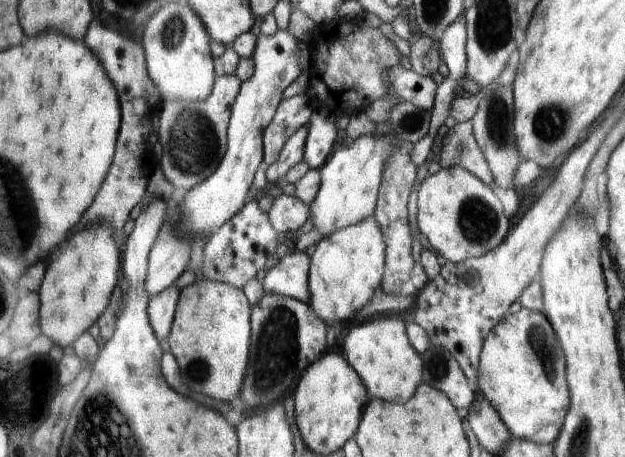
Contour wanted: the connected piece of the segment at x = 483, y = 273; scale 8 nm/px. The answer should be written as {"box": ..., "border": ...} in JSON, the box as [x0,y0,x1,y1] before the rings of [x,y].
{"box":[414,122,608,384],"border":[[[602,122],[580,147],[576,147],[576,151],[572,151],[552,185],[540,199],[536,197],[534,207],[524,210],[524,215],[520,212],[512,233],[498,247],[480,257],[468,258],[466,262],[443,261],[440,273],[419,291],[414,323],[427,331],[432,345],[441,346],[455,356],[472,384],[478,381],[479,355],[484,338],[539,275],[544,247],[576,209],[588,165],[606,139],[608,128],[607,123]]]}

